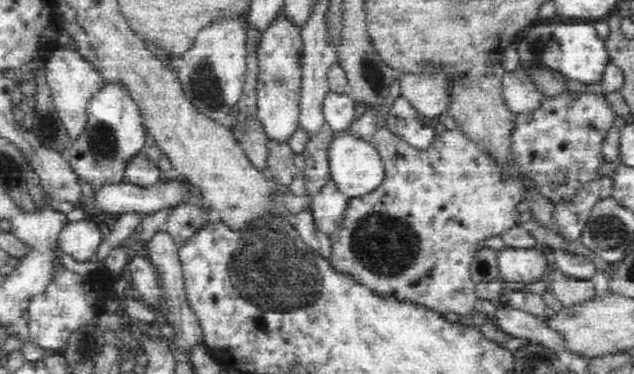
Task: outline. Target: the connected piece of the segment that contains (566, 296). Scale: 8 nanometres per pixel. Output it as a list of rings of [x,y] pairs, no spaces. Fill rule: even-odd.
[[[555,265],[551,266],[551,269],[549,269],[547,279],[552,279],[553,291],[562,303],[563,308],[568,309],[576,307],[577,305],[584,305],[597,298],[592,280],[562,279]]]

